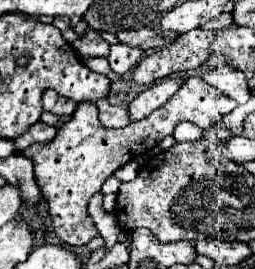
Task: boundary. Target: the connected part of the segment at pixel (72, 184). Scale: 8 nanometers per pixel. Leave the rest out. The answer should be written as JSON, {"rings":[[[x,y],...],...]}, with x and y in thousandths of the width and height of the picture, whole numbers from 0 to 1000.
{"rings":[[[741,286],[647,390],[608,405],[584,435],[522,450],[482,480],[404,472],[380,442],[380,398],[365,383],[310,383],[278,442],[231,472],[216,524],[137,532],[90,561],[90,576],[122,576],[137,599],[137,665],[161,695],[161,717],[192,747],[192,792],[224,881],[239,881],[263,911],[349,903],[373,874],[388,874],[357,799],[341,792],[349,740],[396,710],[396,688],[443,651],[451,628],[506,606],[569,554],[608,546],[647,502],[671,502],[686,457],[749,450],[788,480],[812,480],[922,398],[929,383],[906,361],[882,361],[788,286]]]}

